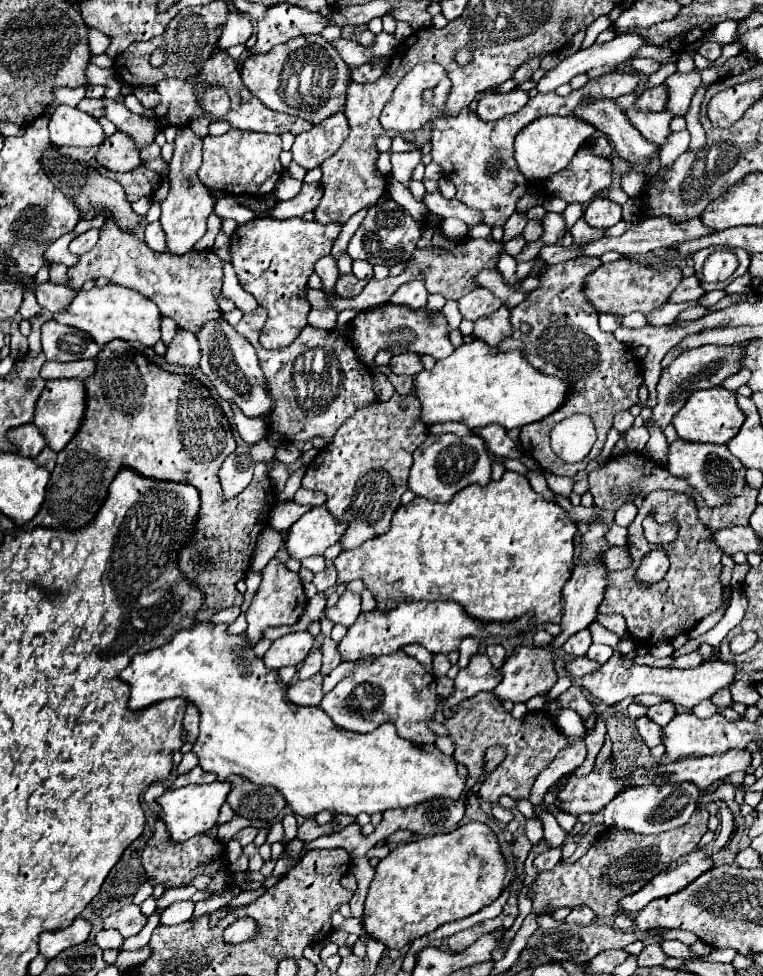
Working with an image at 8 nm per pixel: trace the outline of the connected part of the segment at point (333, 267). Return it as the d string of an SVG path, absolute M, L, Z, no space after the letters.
M325 255L321 259L317 259L315 263L315 273L321 277L323 281L323 291L327 295L335 293L333 291L333 283L337 281L337 275L339 275L339 269L337 269L337 261L333 259L333 255Z

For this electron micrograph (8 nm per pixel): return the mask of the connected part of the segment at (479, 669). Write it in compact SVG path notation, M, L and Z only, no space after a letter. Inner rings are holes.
M477 653L471 657L469 665L459 669L459 675L455 677L455 687L451 697L447 699L447 705L453 707L463 699L469 699L477 695L479 691L493 691L501 681L499 671L489 663L489 657L485 653Z

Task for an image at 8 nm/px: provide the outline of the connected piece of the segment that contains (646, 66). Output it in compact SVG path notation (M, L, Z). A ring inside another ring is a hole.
M633 59L627 65L633 67L633 71L641 71L641 73L647 73L647 75L659 71L659 63L651 61L651 59Z

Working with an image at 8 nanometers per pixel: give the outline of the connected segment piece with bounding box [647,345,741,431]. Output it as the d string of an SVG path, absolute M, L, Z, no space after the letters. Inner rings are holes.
M703 345L697 349L683 351L669 367L663 369L661 379L657 383L657 405L653 407L653 417L647 421L647 427L657 425L661 431L671 425L673 417L677 411L685 405L685 399L697 389L709 389L717 387L723 379L729 375L737 373L737 359L741 359L741 345L731 345L731 347L713 347L713 345Z

